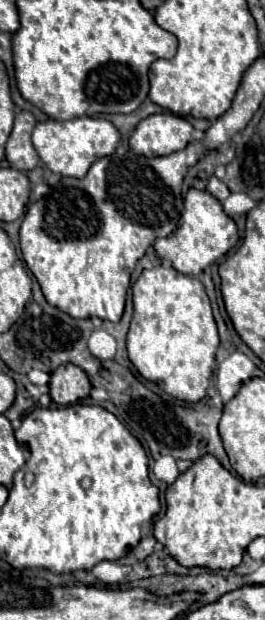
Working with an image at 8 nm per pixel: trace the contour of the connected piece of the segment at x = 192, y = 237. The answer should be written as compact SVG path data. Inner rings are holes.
M189 189L185 195L185 213L179 219L179 227L173 235L165 239L157 239L153 243L157 255L171 263L183 275L199 275L207 265L215 263L229 249L233 249L239 241L235 221L223 211L221 203L215 201L208 191Z

